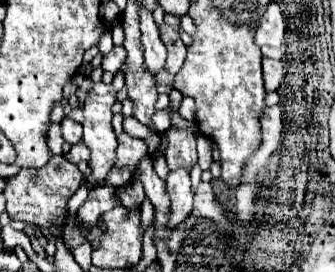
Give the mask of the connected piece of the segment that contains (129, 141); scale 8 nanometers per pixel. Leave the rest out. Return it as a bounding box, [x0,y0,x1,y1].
[103,132,149,187]

